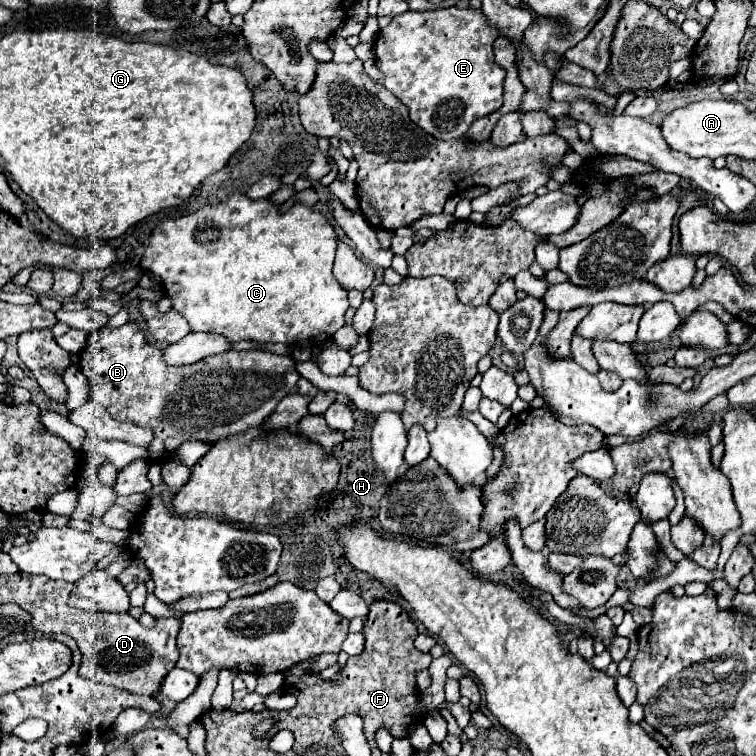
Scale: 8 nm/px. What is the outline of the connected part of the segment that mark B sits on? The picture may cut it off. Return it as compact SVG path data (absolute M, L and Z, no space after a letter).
M126 322L120 328L104 326L88 336L88 346L80 352L80 370L90 386L90 400L104 404L108 414L116 420L134 420L142 428L150 428L154 432L154 440L148 446L150 462L166 462L174 456L174 452L188 440L200 440L206 444L214 444L220 438L246 432L252 426L260 426L264 418L268 418L278 402L292 392L300 374L294 368L294 360L290 356L278 356L262 350L228 350L216 356L208 356L200 360L200 364L190 366L168 366L162 356L164 350L148 344L146 334L138 328L136 322Z

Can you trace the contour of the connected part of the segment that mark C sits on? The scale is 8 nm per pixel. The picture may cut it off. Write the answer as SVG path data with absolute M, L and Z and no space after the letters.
M234 192L226 200L222 200L216 206L204 206L192 214L178 216L178 218L166 218L162 220L150 234L150 242L144 250L144 256L140 260L140 266L144 270L150 270L162 280L162 286L166 290L166 296L172 300L172 308L180 312L192 330L196 332L214 332L226 336L230 342L240 342L240 340L254 340L254 342L282 342L290 346L306 344L306 346L320 346L326 340L334 336L338 328L344 326L344 314L348 310L348 298L346 290L338 284L338 280L332 274L332 262L336 256L336 244L338 244L338 234L334 226L326 220L324 214L320 214L314 208L308 208L304 204L292 204L286 212L280 212L280 204L274 204L270 198L260 198L252 200L246 194Z

